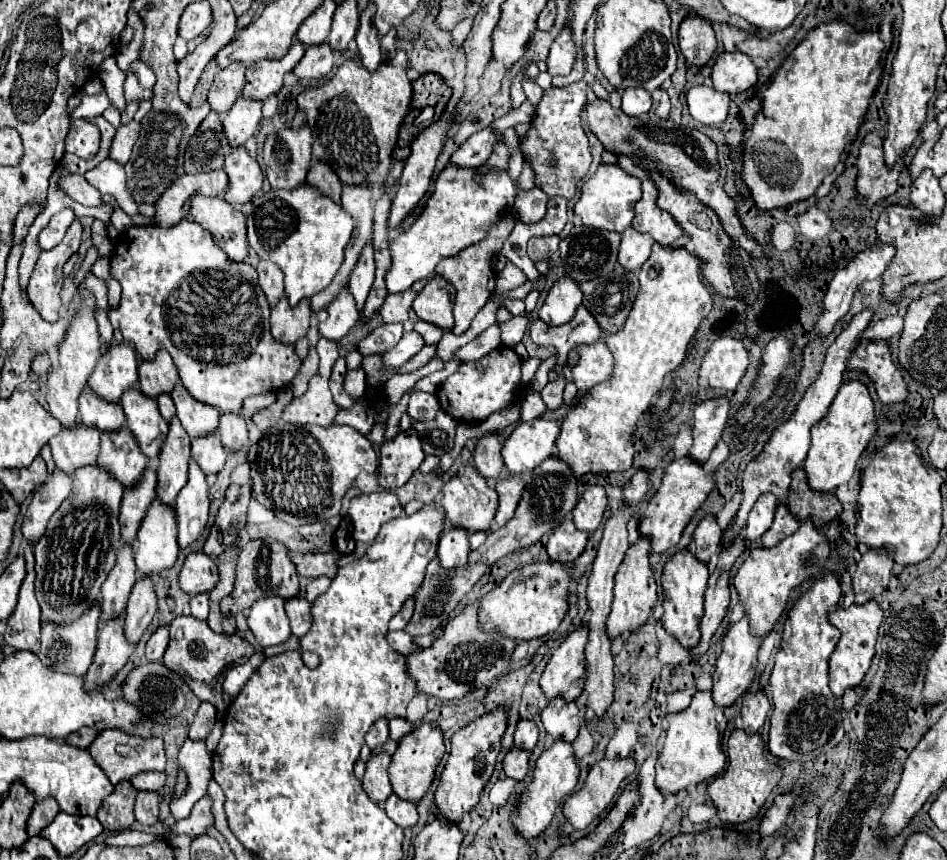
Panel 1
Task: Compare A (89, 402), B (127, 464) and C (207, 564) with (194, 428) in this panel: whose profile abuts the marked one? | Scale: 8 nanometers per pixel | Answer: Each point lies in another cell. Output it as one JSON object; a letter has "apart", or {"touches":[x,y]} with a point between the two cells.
{"A":"apart","B":"apart","C":"apart"}

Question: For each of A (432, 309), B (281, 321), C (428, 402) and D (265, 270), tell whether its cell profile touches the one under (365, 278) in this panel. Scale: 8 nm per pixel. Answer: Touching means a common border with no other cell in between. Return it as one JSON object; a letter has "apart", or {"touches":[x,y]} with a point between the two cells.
{"A":"apart","B":"apart","C":"apart","D":"apart"}

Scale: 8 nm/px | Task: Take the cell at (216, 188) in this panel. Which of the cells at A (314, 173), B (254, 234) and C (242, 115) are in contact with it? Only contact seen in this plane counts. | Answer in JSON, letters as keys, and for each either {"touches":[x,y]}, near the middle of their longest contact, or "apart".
{"A":"apart","B":"apart","C":"apart"}

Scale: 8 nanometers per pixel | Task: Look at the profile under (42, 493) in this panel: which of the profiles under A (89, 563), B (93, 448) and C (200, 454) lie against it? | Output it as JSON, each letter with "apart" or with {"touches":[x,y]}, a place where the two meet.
{"A":{"touches":[56,509]},"B":{"touches":[64,471]},"C":"apart"}

